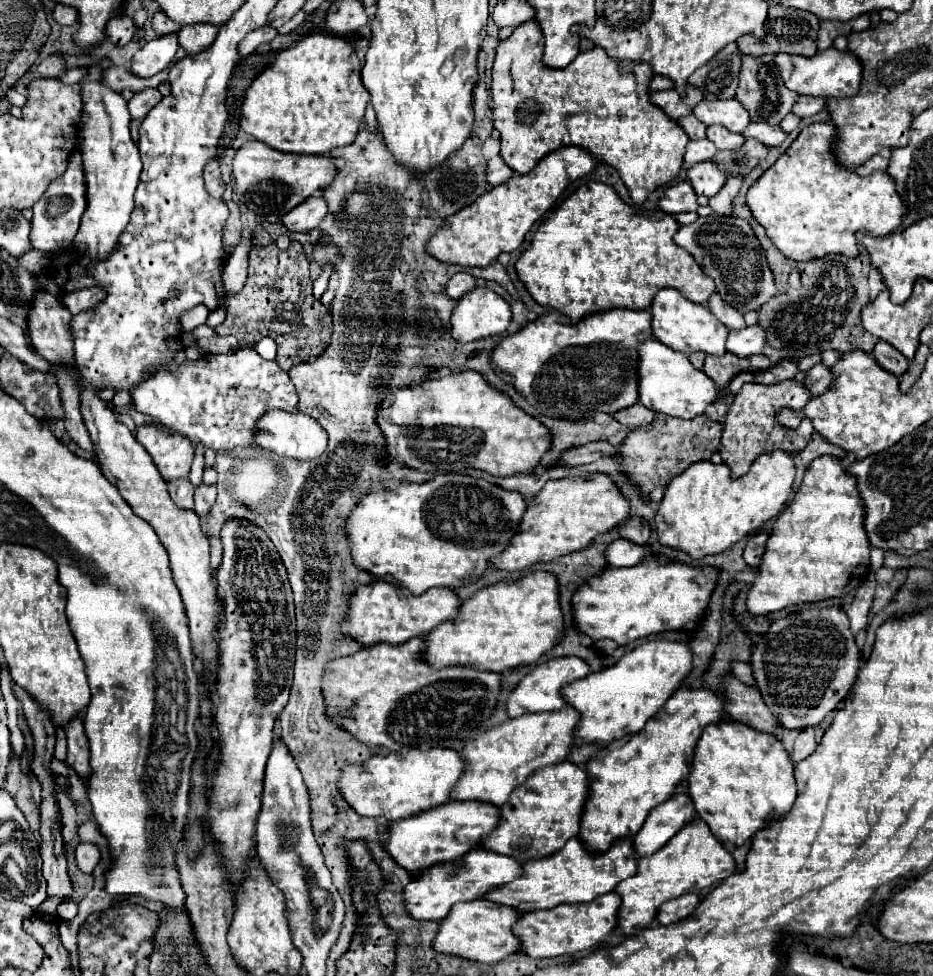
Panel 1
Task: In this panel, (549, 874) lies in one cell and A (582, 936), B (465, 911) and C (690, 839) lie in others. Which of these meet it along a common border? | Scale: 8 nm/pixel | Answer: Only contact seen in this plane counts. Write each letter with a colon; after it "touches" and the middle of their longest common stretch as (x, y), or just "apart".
A: touches (567, 903)
B: touches (502, 904)
C: touches (628, 876)

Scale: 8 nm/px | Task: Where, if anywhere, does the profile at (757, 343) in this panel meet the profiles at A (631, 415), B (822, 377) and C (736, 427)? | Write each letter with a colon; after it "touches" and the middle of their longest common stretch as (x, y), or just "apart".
A: apart
B: apart
C: apart

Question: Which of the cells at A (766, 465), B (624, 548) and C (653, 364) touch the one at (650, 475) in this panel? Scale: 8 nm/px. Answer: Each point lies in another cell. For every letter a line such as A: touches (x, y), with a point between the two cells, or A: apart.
A: touches (678, 474)
B: apart
C: touches (679, 417)

